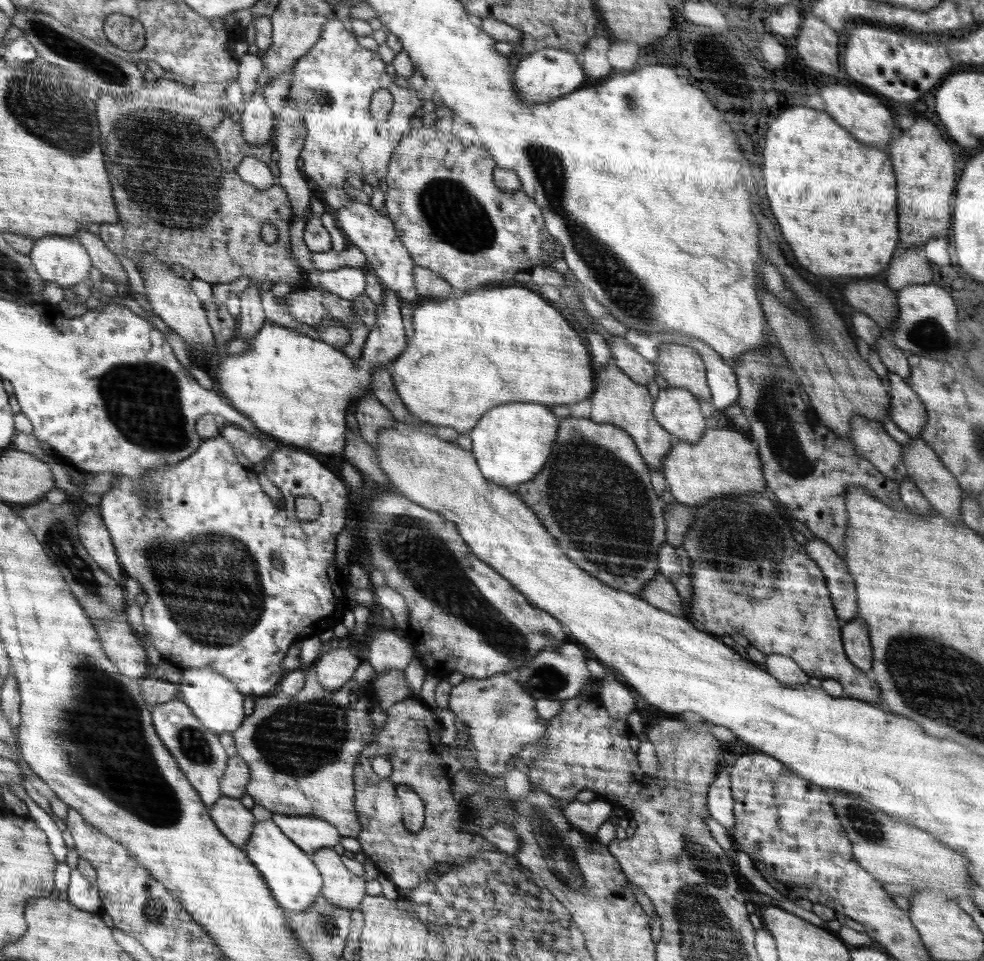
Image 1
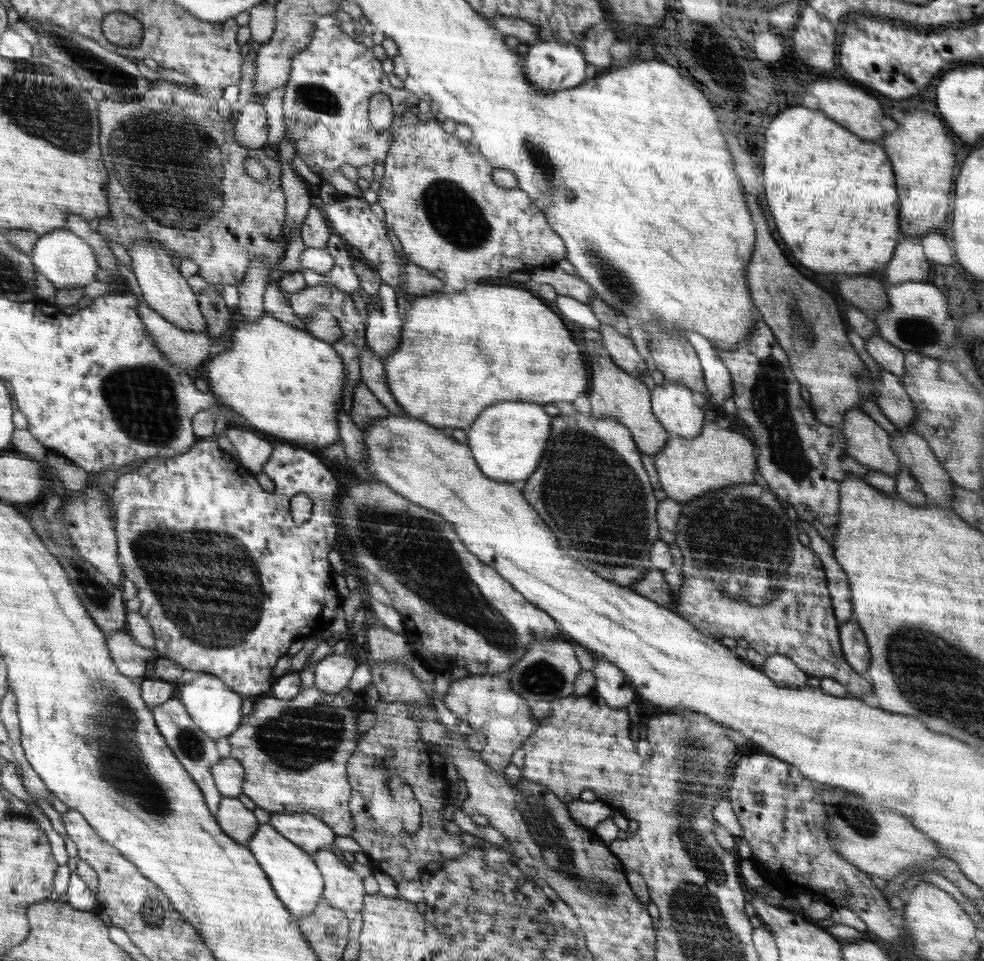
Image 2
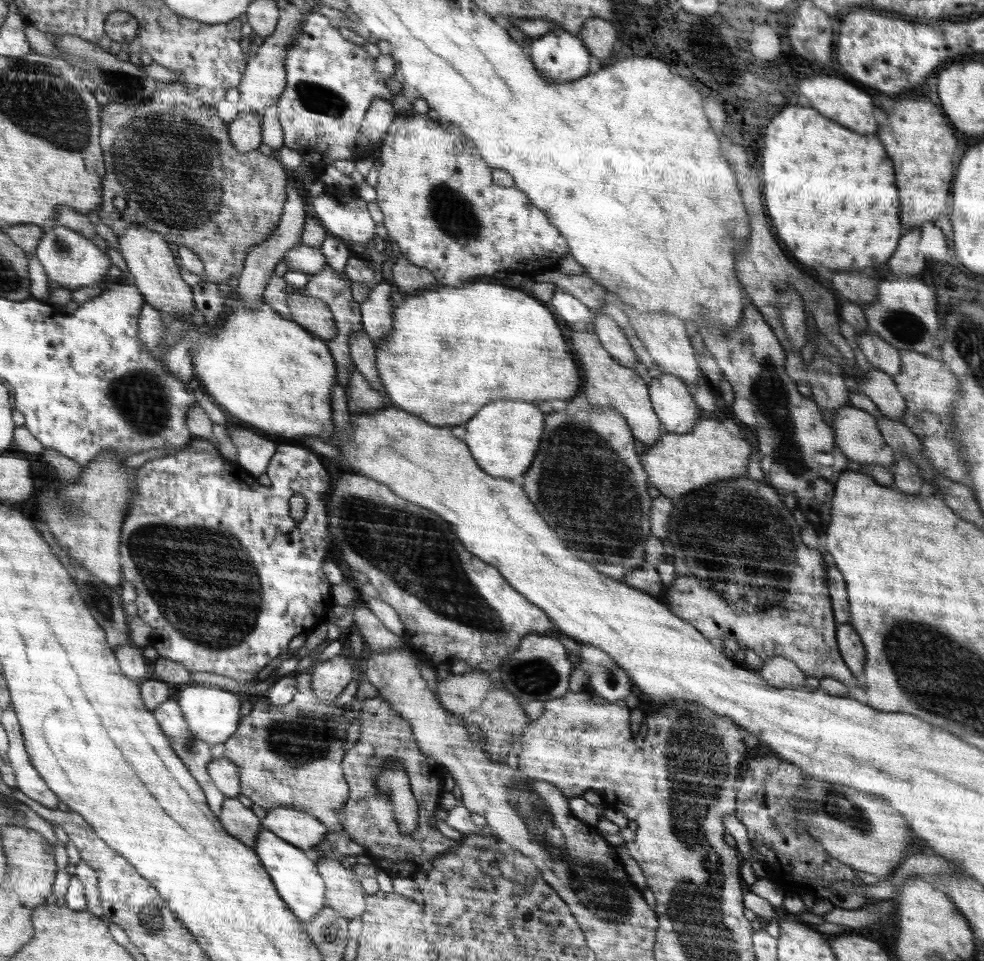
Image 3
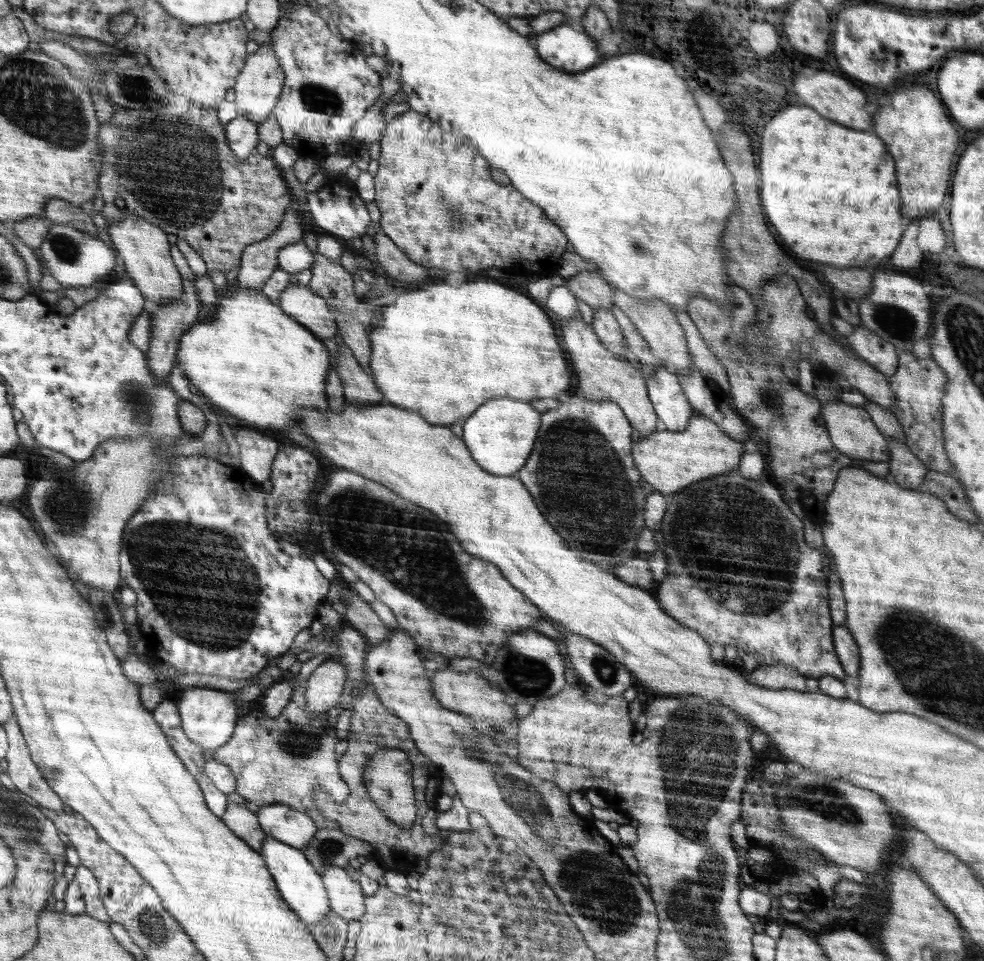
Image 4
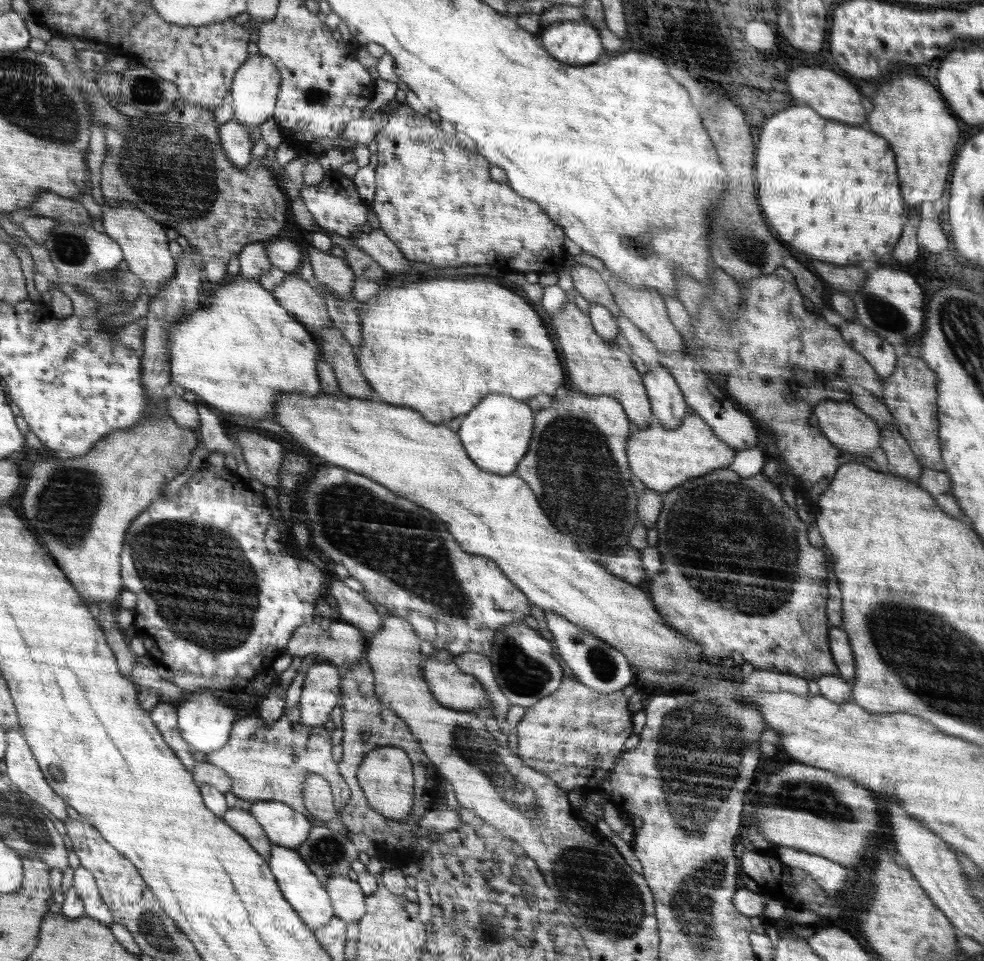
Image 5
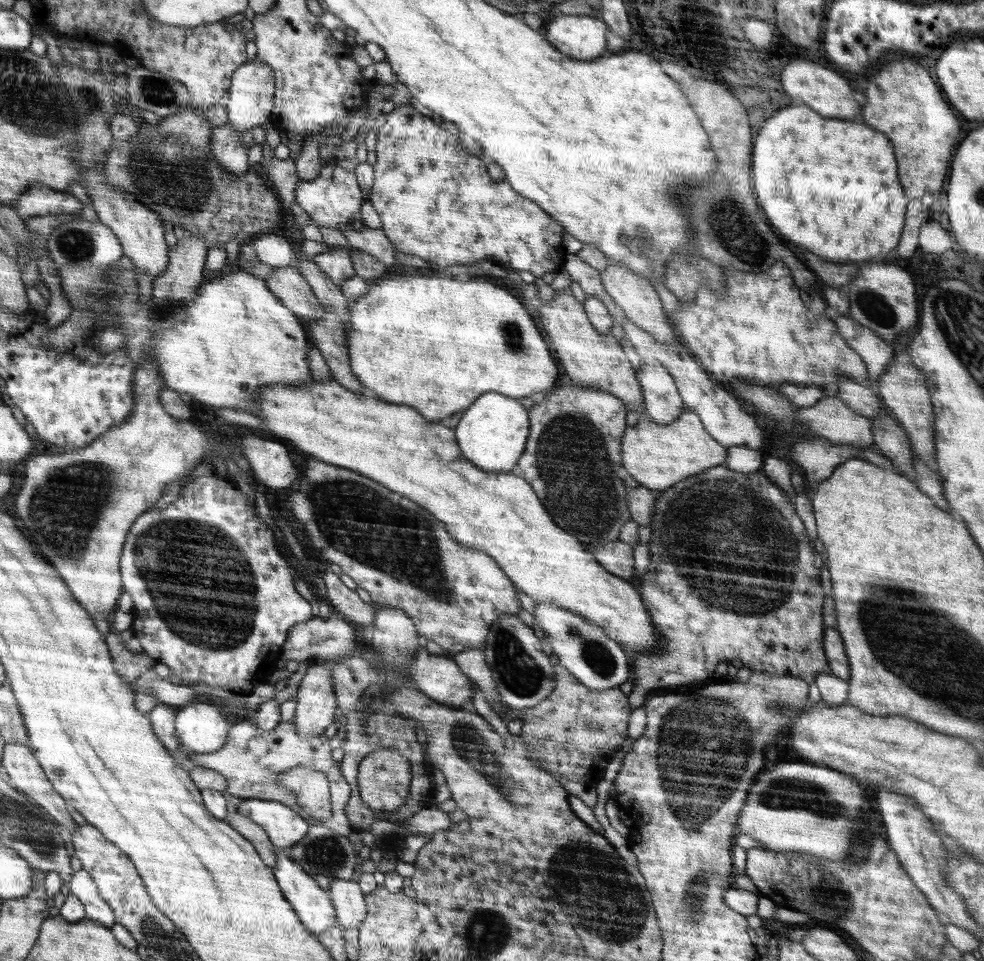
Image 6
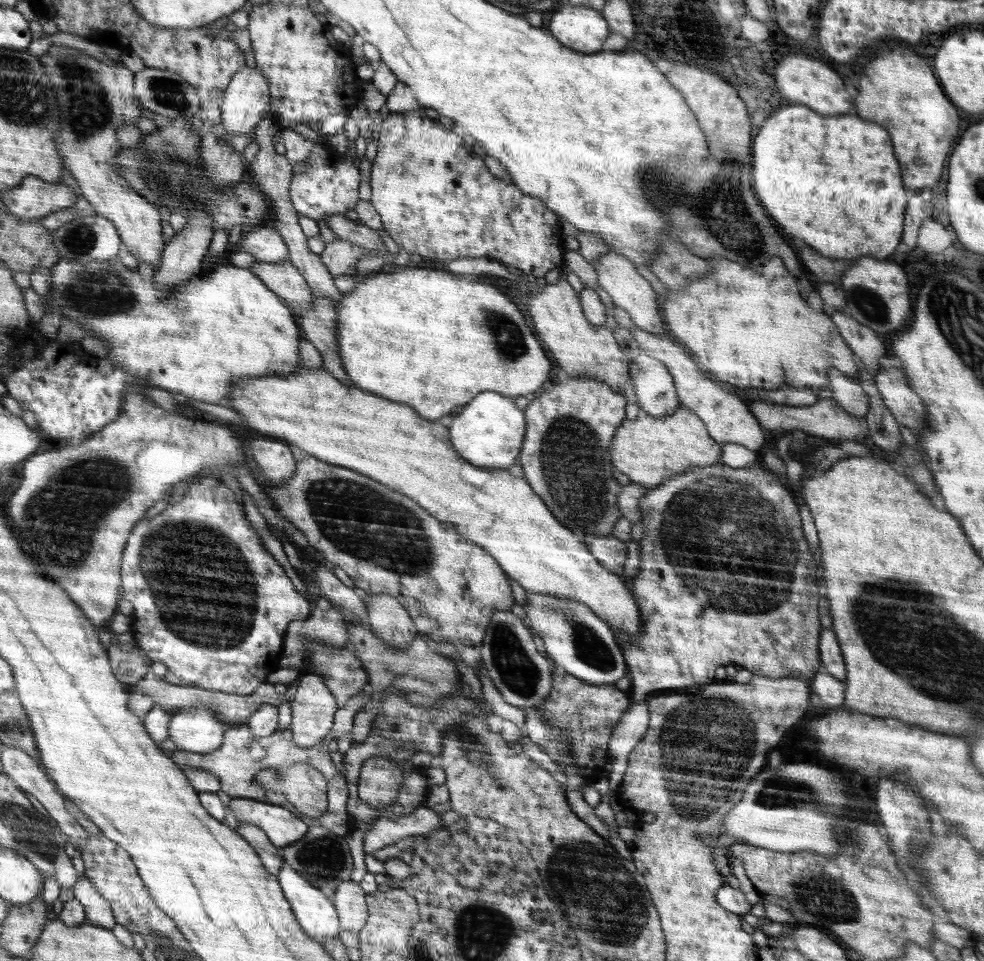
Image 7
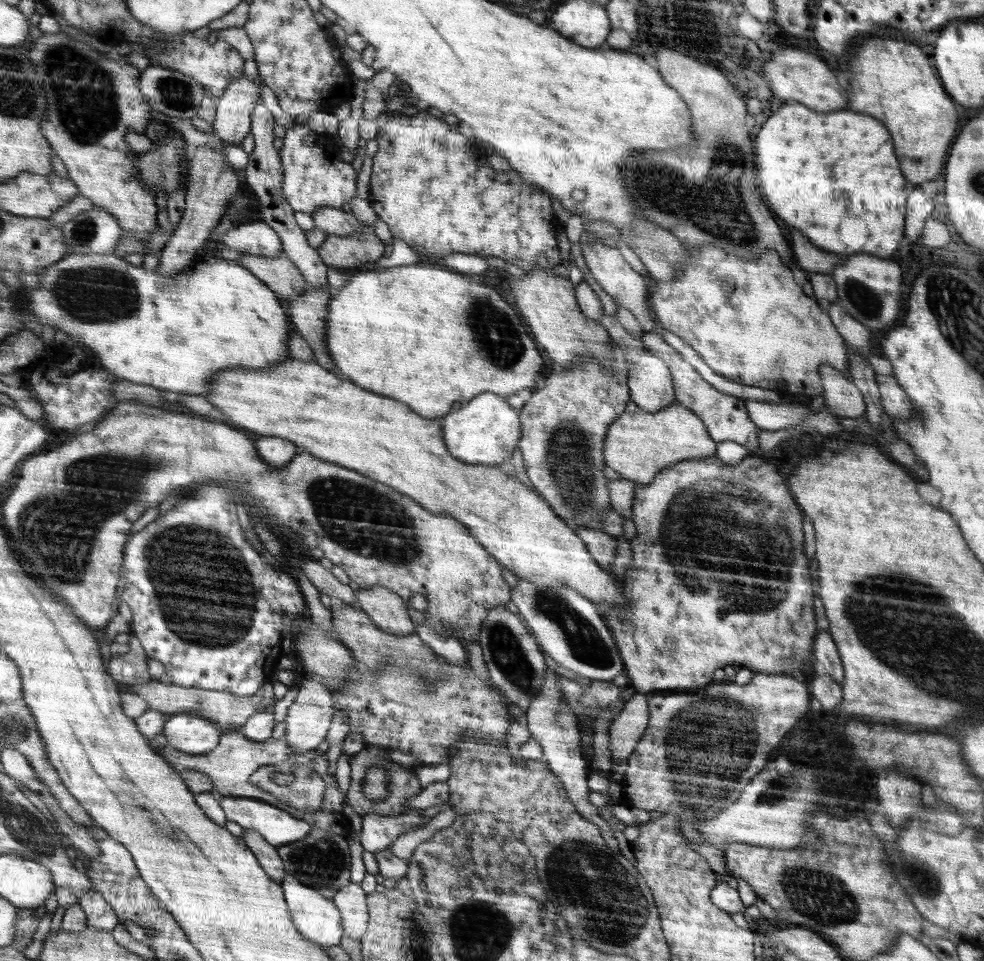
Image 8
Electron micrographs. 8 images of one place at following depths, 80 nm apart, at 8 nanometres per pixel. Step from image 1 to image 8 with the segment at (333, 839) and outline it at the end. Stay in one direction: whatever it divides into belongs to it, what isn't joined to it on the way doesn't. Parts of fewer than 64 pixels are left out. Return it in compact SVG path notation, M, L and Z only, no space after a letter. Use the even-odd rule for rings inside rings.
M228 796L220 804L227 820L238 823L244 830L259 832L275 847L306 838L315 829L307 821L256 798Z

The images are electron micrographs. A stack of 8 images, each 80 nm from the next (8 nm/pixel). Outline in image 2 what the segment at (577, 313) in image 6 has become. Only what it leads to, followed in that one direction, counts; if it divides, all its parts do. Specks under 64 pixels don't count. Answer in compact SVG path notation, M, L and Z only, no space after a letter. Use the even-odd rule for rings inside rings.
M588 346L588 362L592 363L592 384L588 398L591 402L591 416L594 418L615 418L627 425L631 432L636 432L636 444L640 444L640 452L655 456L659 454L668 438L668 432L660 426L660 421L650 410L650 390L640 382L622 370L612 359L606 349L597 351Z

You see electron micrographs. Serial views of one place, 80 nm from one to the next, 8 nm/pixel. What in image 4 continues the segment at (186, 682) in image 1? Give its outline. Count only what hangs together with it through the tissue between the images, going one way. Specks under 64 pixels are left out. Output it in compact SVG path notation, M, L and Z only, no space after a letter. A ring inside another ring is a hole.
M204 688L184 692L184 696L180 698L179 714L183 731L188 738L204 750L210 751L222 747L231 739L235 733L234 726L237 726L236 720L238 720L236 704L230 694L218 692L218 690L204 690Z

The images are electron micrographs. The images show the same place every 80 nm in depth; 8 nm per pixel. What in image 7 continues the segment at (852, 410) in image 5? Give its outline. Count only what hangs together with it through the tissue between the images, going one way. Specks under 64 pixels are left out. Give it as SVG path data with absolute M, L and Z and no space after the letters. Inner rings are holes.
M832 398L818 399L812 406L790 406L778 405L768 401L756 401L752 403L748 409L757 418L764 430L769 432L777 432L780 429L801 429L815 433L818 437L826 439L839 438L841 440L862 440L865 432L860 427L859 417L848 414L839 404Z

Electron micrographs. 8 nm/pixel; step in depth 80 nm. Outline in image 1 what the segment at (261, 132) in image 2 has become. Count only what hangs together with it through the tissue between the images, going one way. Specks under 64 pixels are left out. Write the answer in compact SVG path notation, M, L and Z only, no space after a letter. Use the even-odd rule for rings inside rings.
M256 90L240 109L243 137L253 145L264 144L272 136L272 109L262 90Z

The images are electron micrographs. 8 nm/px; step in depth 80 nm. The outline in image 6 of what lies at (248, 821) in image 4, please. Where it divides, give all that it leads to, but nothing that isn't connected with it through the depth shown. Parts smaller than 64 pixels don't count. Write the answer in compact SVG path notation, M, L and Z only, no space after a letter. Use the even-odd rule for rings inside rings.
M238 812L228 813L224 820L227 821L232 828L237 829L254 845L256 852L262 857L264 862L274 870L277 854L274 850L276 847L269 841L266 831L249 818Z

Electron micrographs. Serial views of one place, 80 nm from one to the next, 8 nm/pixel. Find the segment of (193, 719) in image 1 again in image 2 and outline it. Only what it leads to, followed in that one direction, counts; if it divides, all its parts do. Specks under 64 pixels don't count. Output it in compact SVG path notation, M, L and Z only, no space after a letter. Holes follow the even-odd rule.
M177 697L167 700L158 706L153 707L152 715L159 726L160 734L165 738L166 744L172 749L178 762L184 767L184 770L190 774L192 780L196 782L198 789L204 790L208 808L214 814L219 807L219 802L224 798L215 785L212 768L221 762L220 754L216 749L216 741L202 732L194 722L191 716L188 716L187 708Z

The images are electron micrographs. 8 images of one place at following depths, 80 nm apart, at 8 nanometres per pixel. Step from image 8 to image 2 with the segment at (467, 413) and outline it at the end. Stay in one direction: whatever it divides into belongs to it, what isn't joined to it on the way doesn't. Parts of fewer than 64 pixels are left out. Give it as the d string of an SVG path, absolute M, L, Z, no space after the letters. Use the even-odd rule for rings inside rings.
M500 402L488 406L466 429L472 456L486 476L500 482L524 482L543 458L550 416L532 402Z

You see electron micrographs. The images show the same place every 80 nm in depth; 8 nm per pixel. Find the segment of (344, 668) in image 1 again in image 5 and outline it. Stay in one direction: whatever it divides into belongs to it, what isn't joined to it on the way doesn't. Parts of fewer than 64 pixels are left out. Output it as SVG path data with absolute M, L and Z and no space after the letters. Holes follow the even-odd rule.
M315 663L306 671L299 710L304 728L316 730L328 721L328 712L338 704L340 696L340 674L331 663Z

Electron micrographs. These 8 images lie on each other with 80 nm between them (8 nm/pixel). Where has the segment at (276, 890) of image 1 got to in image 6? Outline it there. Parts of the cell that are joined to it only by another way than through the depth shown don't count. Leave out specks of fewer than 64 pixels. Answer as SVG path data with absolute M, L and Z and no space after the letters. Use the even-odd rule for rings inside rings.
M277 854L275 865L273 866L276 880L280 883L284 896L291 901L292 908L295 908L300 920L305 924L313 935L326 932L338 922L338 914L334 914L333 902L330 902L328 894L309 874L306 874L293 858L286 854Z

